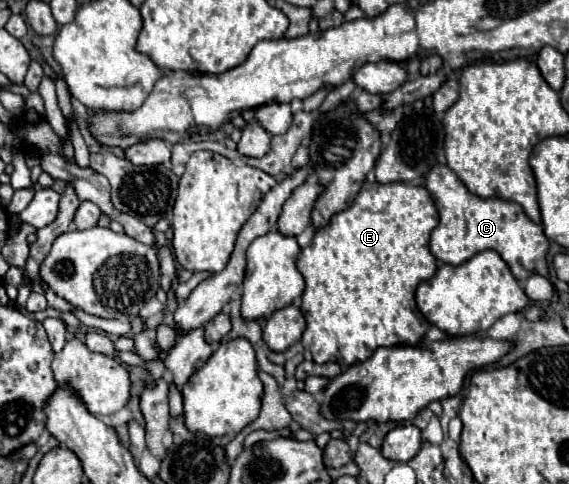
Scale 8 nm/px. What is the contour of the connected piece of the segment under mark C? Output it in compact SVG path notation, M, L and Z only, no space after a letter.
M436 165L436 169L428 173L424 187L430 191L440 217L440 223L432 231L430 239L430 251L440 263L462 265L476 253L492 249L506 261L506 265L510 267L512 275L518 279L520 285L524 285L526 279L534 273L548 279L546 253L550 241L546 241L542 225L530 221L520 205L496 197L492 199L476 197L446 165Z

